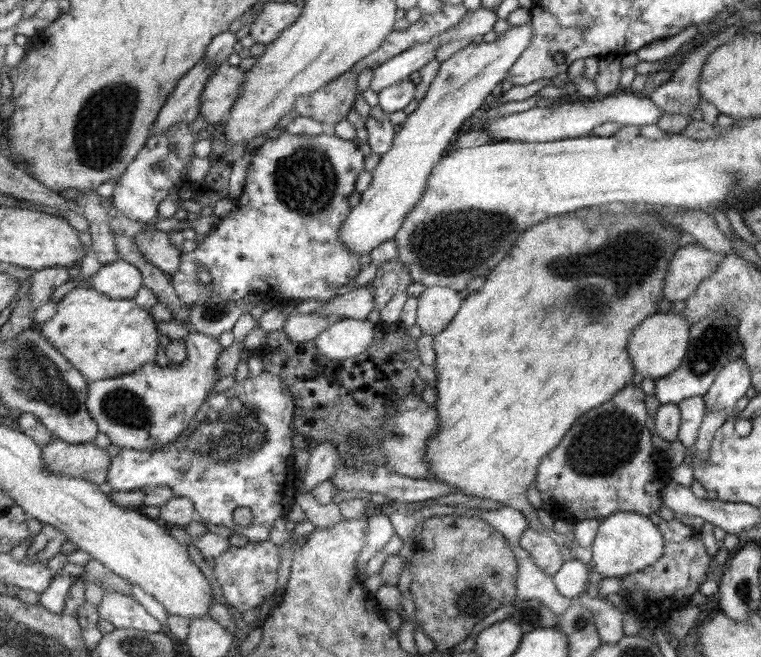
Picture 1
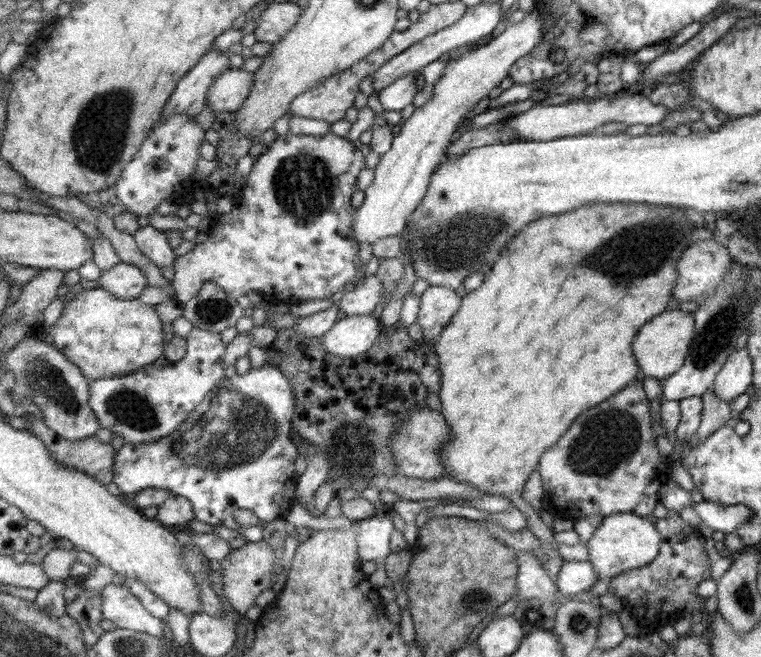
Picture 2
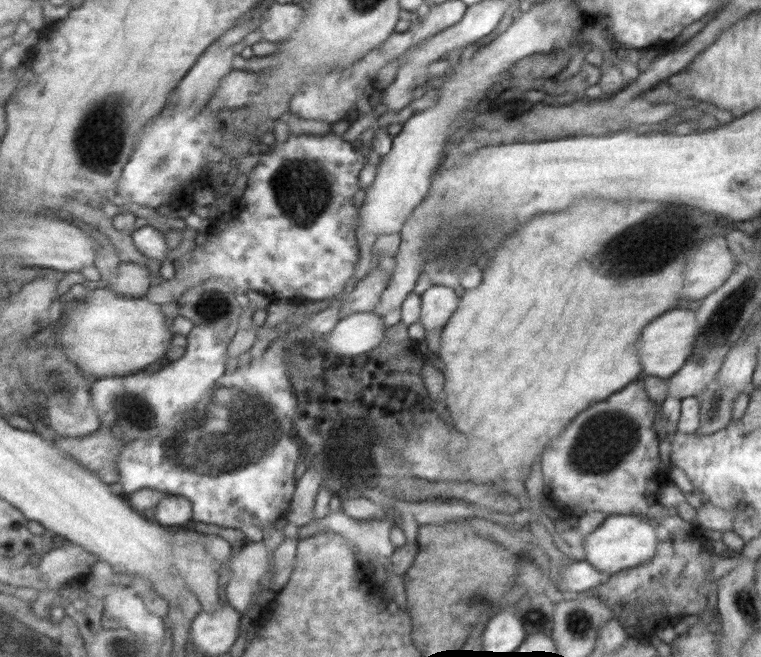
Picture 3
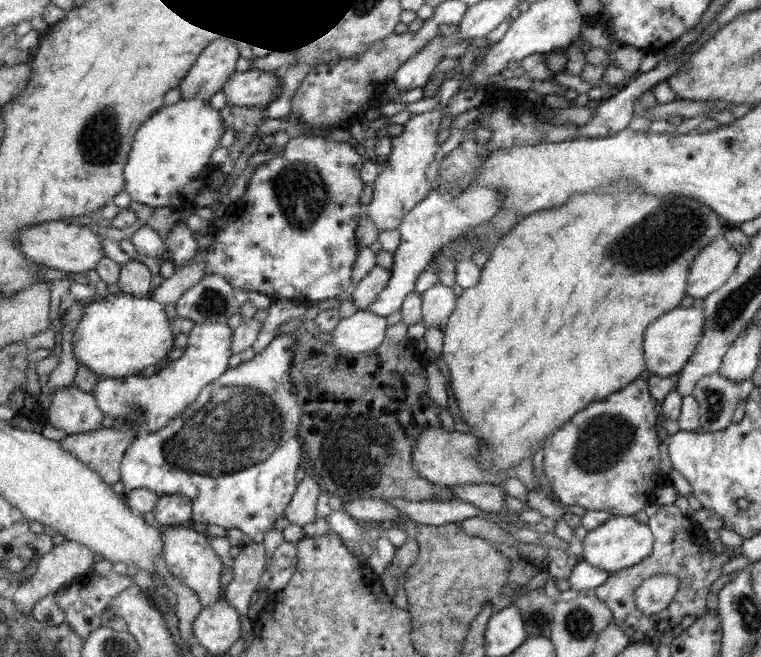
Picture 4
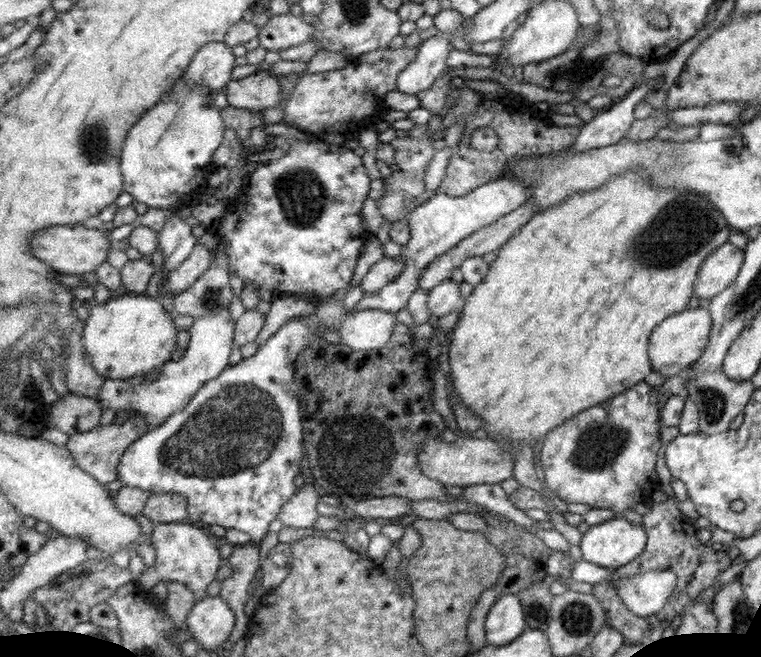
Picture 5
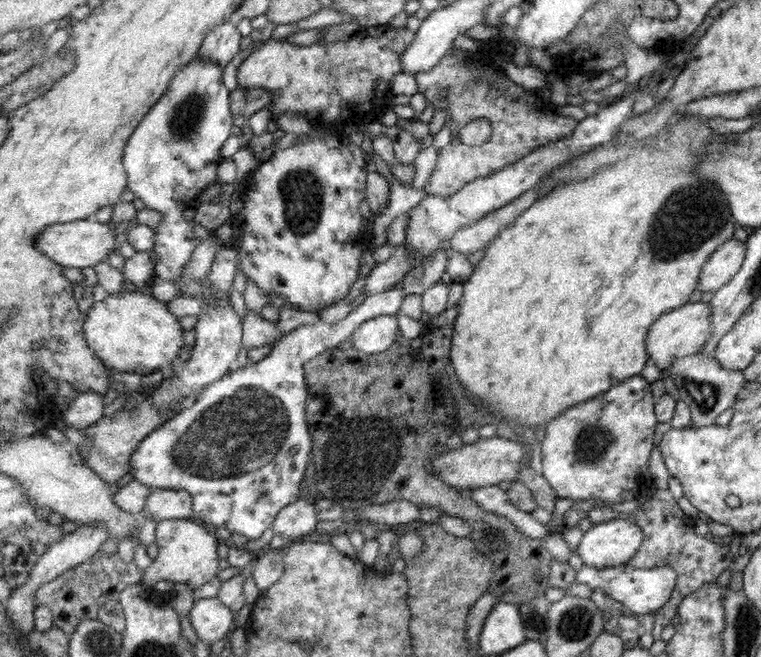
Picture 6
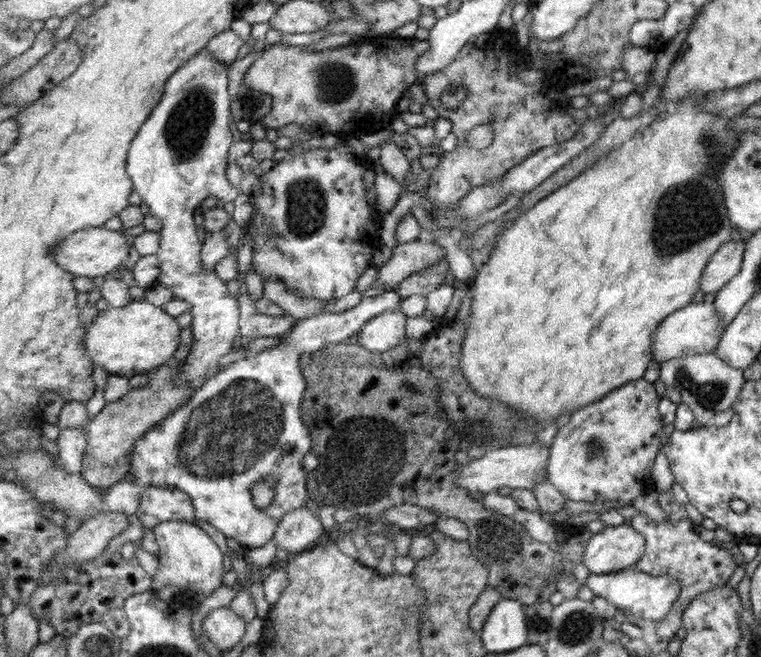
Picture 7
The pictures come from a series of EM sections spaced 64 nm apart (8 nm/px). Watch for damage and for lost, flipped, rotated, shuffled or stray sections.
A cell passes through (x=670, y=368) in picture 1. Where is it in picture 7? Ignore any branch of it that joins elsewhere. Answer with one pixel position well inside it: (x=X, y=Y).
(x=695, y=330)

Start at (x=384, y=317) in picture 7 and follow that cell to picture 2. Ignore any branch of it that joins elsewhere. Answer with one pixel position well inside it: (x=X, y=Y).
(x=352, y=335)

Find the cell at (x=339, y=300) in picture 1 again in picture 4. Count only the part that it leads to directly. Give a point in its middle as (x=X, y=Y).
(x=367, y=292)

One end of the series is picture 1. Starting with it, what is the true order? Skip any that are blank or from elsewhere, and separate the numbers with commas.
1, 2, 3, 4, 5, 6, 7

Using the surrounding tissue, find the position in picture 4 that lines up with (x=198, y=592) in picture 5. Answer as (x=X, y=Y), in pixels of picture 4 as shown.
(x=205, y=595)

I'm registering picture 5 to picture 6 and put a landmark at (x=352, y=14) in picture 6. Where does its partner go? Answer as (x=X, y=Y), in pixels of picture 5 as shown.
(x=350, y=40)

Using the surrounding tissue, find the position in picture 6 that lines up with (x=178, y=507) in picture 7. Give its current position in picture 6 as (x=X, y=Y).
(x=179, y=504)

